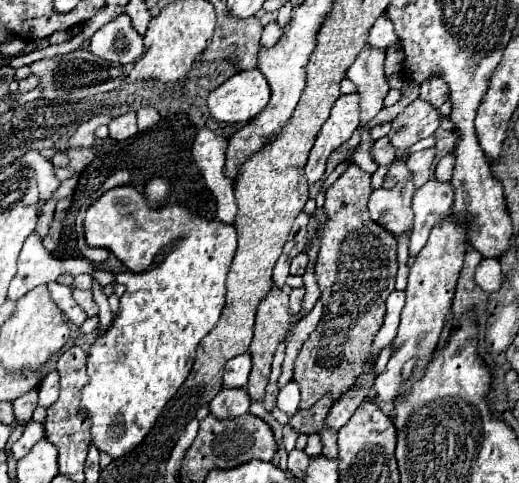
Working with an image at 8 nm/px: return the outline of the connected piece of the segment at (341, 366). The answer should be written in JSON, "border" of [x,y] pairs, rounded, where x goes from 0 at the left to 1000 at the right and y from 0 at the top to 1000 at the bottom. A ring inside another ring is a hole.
{"border":[[[671,340],[659,364],[628,393],[624,439],[632,455],[613,484],[617,518],[609,538],[609,584],[617,588],[624,646],[566,749],[566,787],[582,812],[578,849],[597,845],[628,812],[640,812],[640,824],[651,828],[686,791],[740,663],[744,617],[759,605],[763,489],[713,455],[713,398],[713,360],[686,340]]]}

